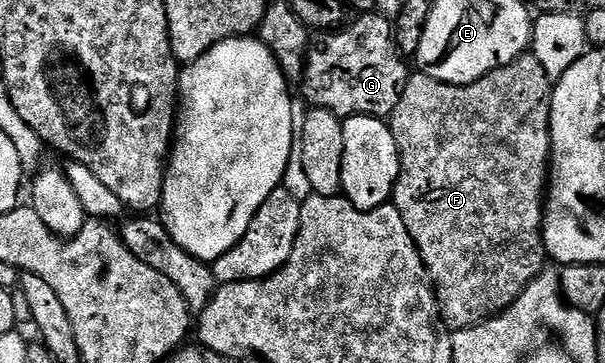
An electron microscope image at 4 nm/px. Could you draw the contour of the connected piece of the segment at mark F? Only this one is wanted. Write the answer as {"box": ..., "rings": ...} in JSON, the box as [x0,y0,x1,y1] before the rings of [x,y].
{"box":[387,54,554,330],"rings":[[[531,54],[519,57],[502,68],[496,68],[470,84],[448,84],[439,82],[420,70],[414,71],[407,82],[407,90],[403,90],[403,98],[399,98],[399,106],[387,117],[389,129],[393,132],[395,146],[401,159],[401,173],[393,187],[391,203],[399,210],[403,218],[403,226],[407,226],[407,234],[415,242],[419,254],[423,258],[423,266],[427,270],[429,280],[433,284],[433,293],[437,295],[437,305],[441,311],[441,321],[450,330],[470,328],[506,312],[511,305],[531,286],[531,282],[544,272],[547,267],[547,253],[543,235],[545,218],[545,201],[547,199],[547,173],[551,168],[551,102],[553,101],[554,81],[543,66],[539,66],[539,58]]]}

